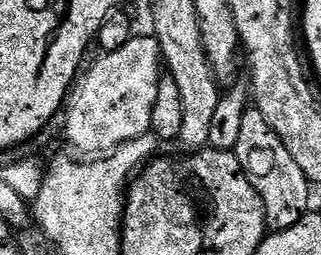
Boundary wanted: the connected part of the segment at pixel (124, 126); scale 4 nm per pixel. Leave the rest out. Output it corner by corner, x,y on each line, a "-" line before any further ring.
136,35
118,51
104,53
90,65
88,74
86,69
66,102
68,122
64,133
77,154
107,155
122,143
138,139
151,130
156,88
162,76
160,45
155,36

